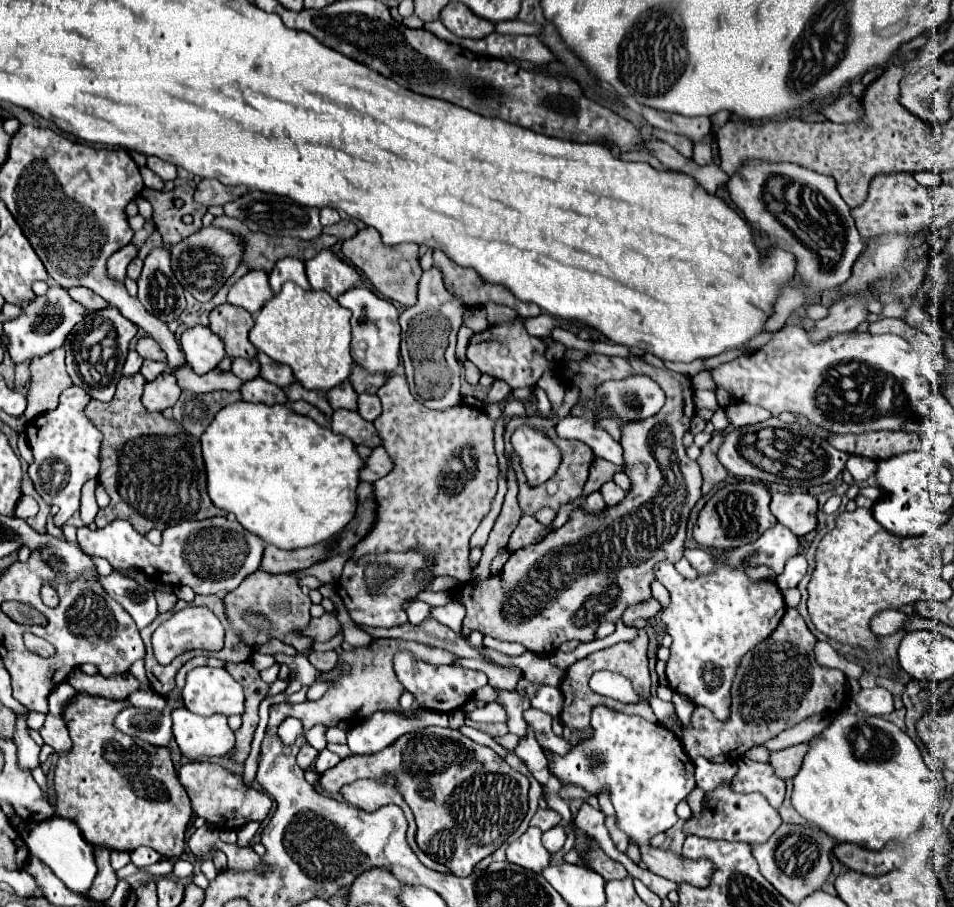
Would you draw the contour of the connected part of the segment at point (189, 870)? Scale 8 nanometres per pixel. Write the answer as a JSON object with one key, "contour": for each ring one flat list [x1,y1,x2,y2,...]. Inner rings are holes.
{"contour":[[177,859,173,861,173,871,171,871,173,877,177,879,187,879,193,875,193,865,189,861,183,861,183,859]]}

